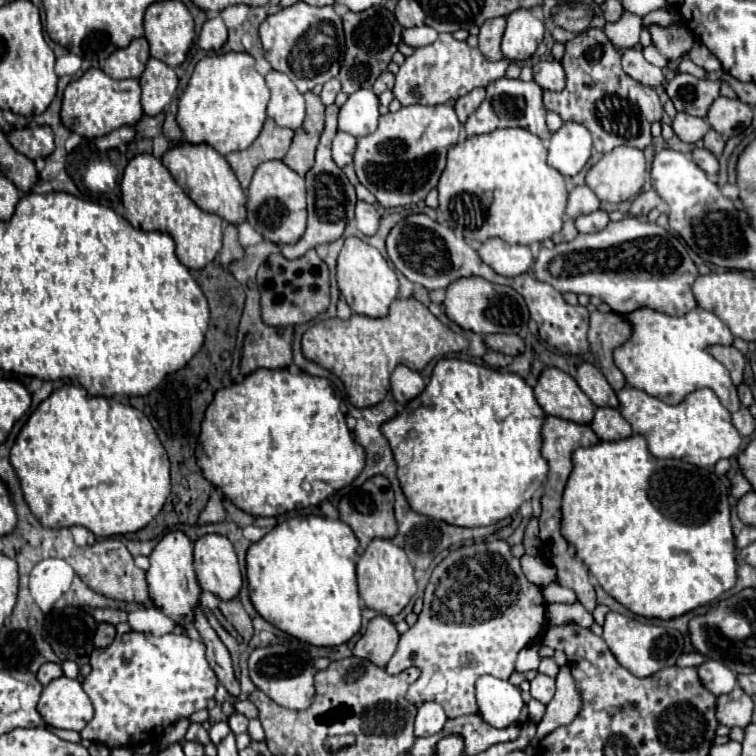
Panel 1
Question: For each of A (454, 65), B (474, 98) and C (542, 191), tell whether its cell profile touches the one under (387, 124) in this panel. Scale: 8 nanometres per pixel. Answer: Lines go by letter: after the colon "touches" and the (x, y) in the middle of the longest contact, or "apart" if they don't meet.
A: touches (424, 105)
B: touches (457, 115)
C: touches (445, 160)

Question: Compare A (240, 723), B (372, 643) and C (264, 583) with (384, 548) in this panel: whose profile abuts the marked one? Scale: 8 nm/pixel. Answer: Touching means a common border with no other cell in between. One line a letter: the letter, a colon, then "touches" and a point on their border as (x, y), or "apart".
A: apart
B: touches (384, 615)
C: touches (357, 583)

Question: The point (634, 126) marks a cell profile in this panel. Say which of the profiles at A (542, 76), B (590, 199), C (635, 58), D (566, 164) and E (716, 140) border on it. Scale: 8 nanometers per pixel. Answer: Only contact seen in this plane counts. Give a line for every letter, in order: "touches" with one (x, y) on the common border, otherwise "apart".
A: touches (563, 78)
B: apart
C: touches (632, 77)
D: touches (581, 124)
E: apart

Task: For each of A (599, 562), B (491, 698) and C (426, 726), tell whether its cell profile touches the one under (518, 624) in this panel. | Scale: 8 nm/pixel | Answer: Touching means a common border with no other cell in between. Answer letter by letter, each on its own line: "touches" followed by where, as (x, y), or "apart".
A: apart
B: touches (475, 683)
C: touches (438, 703)

